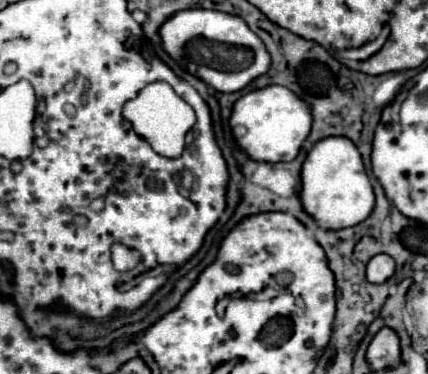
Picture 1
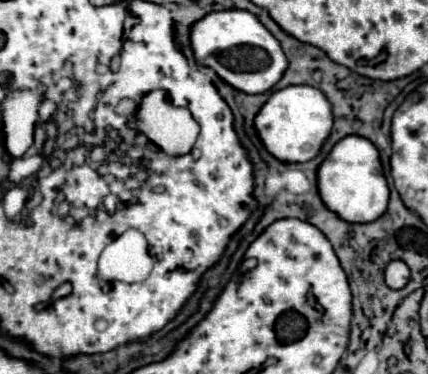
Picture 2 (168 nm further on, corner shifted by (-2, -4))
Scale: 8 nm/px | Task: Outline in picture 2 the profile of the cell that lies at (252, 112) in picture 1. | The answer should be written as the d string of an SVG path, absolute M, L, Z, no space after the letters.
M289 85L285 89L275 91L269 101L261 107L255 117L255 129L267 151L285 163L303 163L311 161L319 155L323 143L331 135L333 129L333 113L331 103L323 97L321 89L311 85Z

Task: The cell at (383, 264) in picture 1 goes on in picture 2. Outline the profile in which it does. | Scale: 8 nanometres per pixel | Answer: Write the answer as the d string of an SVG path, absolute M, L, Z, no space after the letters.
M391 261L385 269L385 283L391 289L403 289L409 283L411 271L403 261Z

